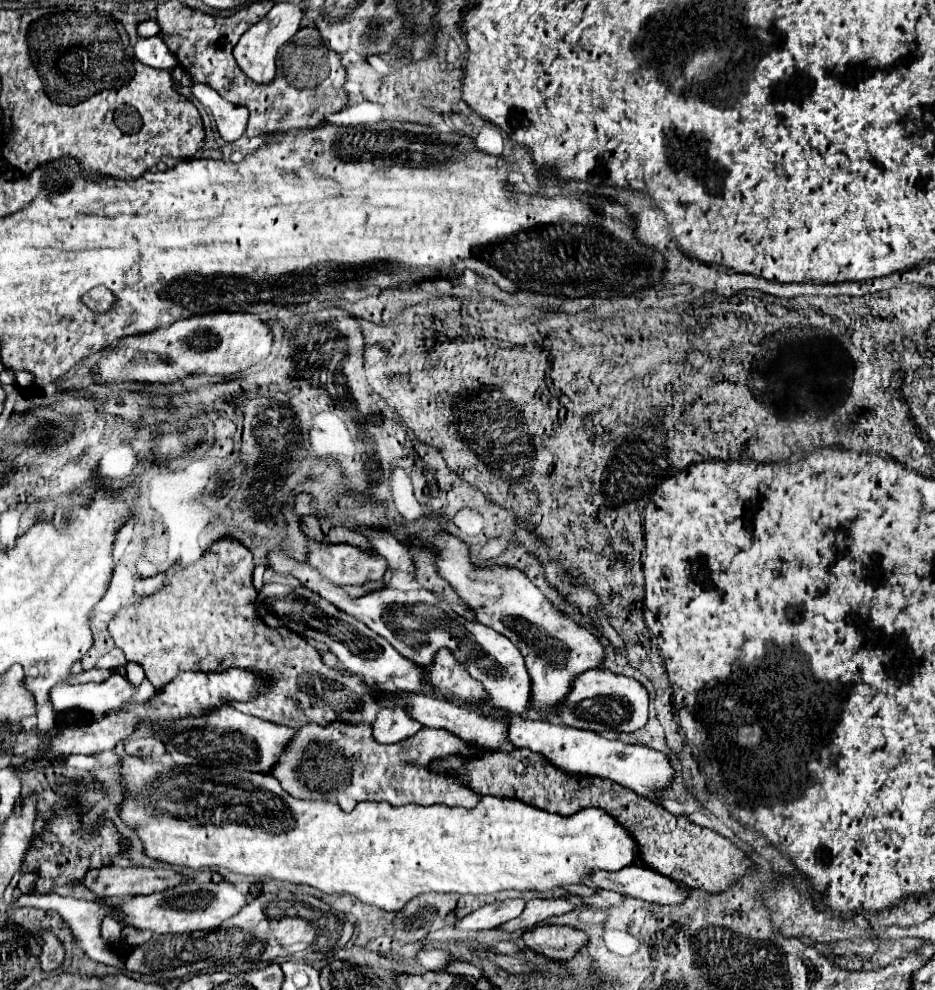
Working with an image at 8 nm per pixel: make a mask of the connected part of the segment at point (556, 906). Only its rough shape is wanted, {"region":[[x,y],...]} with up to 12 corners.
{"region":[[566,896],[534,898],[502,924],[506,932],[530,930],[550,916],[572,912]]}

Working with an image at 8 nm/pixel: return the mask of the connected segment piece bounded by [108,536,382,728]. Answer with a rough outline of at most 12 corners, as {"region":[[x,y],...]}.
{"region":[[214,542],[108,626],[156,690],[232,666],[244,714],[290,728],[382,706],[256,616],[252,552]]}

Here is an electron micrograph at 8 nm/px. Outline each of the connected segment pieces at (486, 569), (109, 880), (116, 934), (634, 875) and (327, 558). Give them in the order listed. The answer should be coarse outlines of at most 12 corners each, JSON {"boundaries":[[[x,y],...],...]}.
{"boundaries":[[[448,530],[416,548],[476,622],[522,652],[524,718],[558,716],[572,680],[602,668],[598,638],[522,570],[478,566]],[[106,866],[86,874],[98,896],[126,898],[176,888],[170,868]],[[116,920],[102,922],[102,938],[118,940],[122,926]],[[646,866],[592,872],[592,884],[650,904],[678,906],[688,892]],[[308,542],[308,564],[338,586],[382,582],[374,548]]]}

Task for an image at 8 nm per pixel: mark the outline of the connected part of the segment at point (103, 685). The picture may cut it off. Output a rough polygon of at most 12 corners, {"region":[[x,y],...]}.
{"region":[[122,674],[94,684],[58,684],[56,712],[82,708],[94,718],[122,706],[136,686]]}

